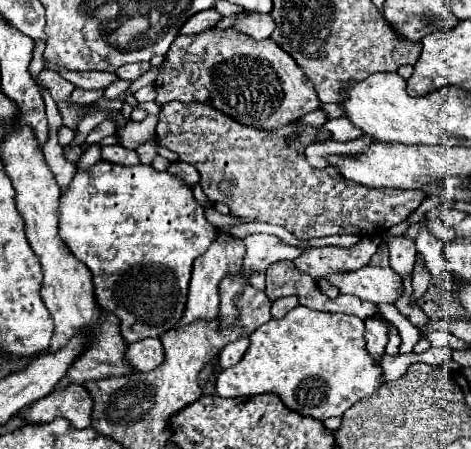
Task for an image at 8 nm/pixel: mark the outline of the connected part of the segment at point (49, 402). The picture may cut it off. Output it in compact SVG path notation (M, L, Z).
M69 385L63 391L49 393L47 397L35 401L21 415L31 423L49 423L55 417L65 417L77 429L91 427L93 397L83 385Z

